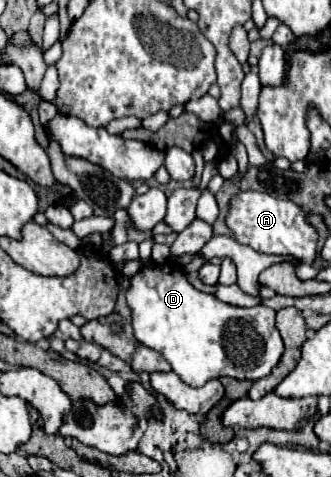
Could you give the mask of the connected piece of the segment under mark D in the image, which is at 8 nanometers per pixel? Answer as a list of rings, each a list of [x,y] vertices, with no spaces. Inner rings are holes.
[[[175,263],[147,265],[135,277],[131,277],[131,287],[127,289],[127,305],[133,317],[135,339],[141,345],[161,353],[171,369],[181,377],[181,381],[191,387],[203,387],[207,381],[219,377],[231,377],[239,381],[263,379],[271,373],[283,355],[283,341],[275,327],[275,311],[271,307],[257,305],[243,309],[227,305],[217,297],[191,287],[183,267]]]

